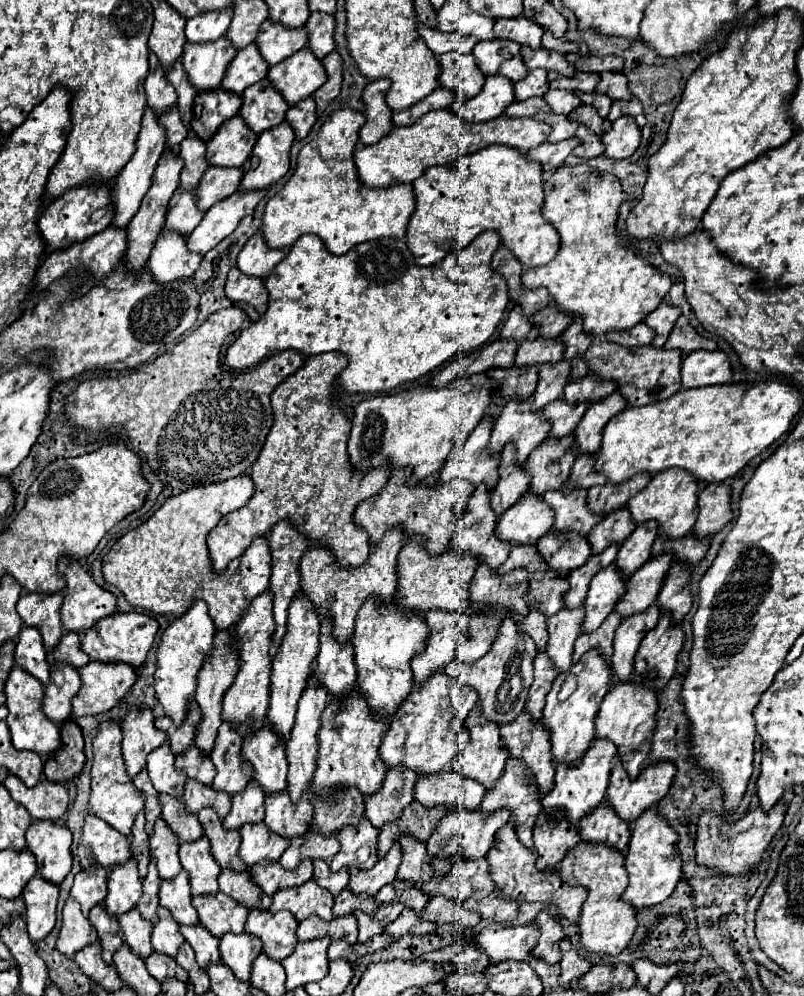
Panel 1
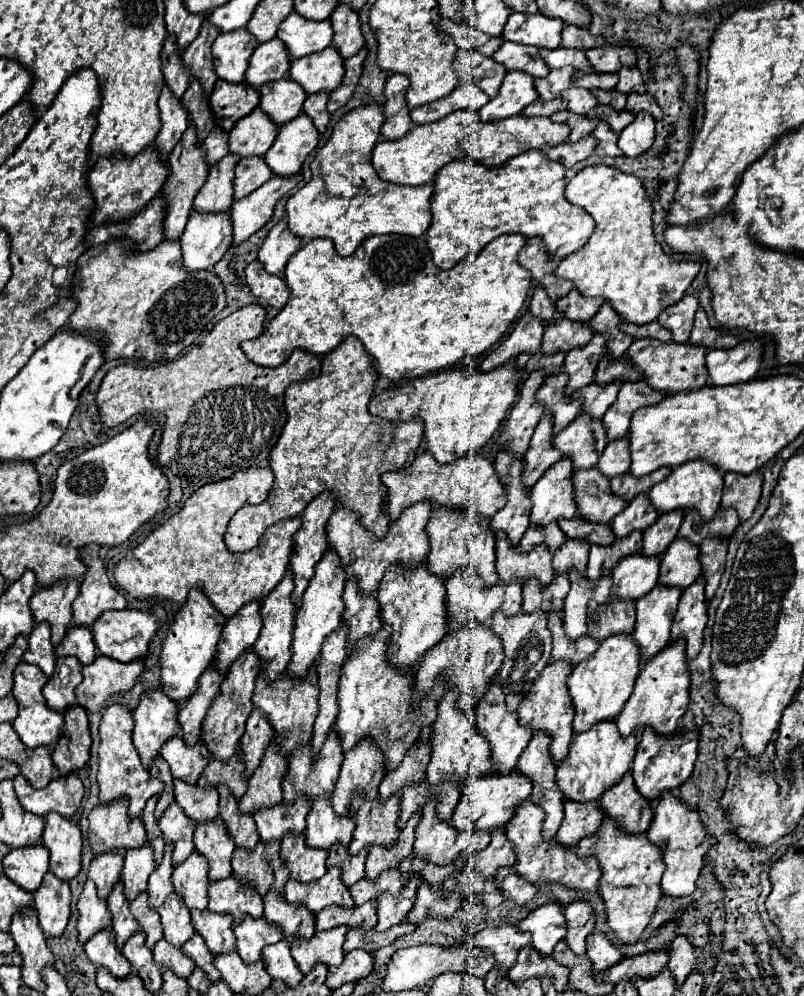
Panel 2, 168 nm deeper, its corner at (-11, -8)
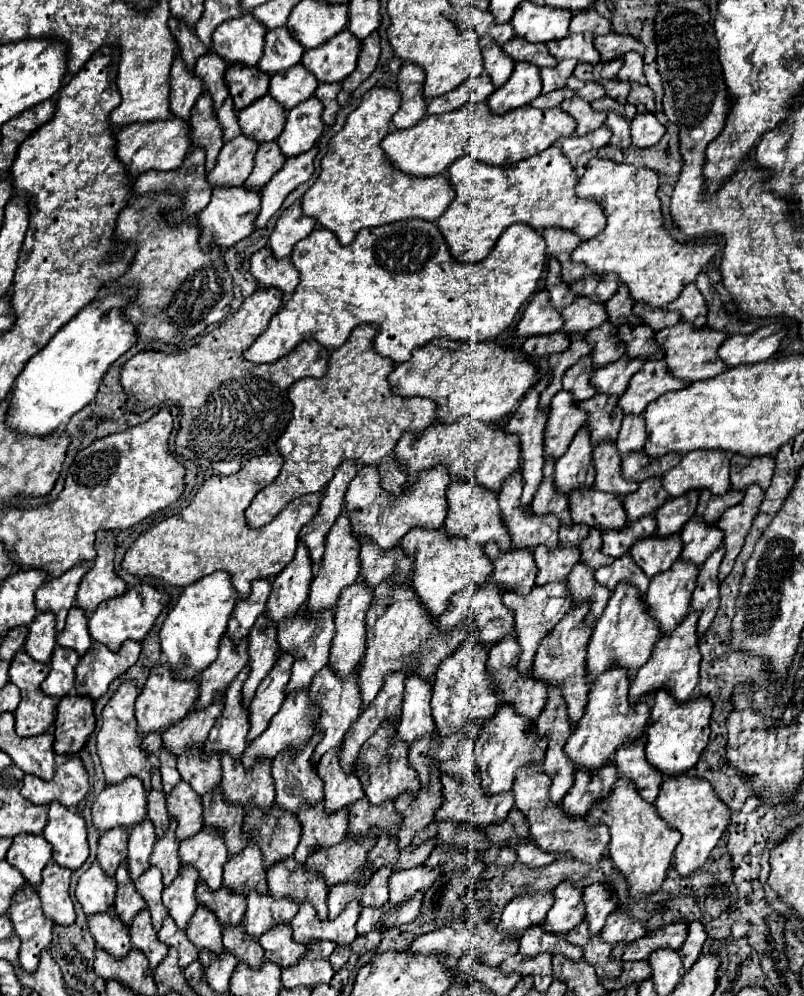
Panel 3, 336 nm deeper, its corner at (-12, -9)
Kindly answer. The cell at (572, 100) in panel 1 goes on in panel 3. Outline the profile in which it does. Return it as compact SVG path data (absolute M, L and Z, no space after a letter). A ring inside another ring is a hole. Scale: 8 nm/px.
M576 76L568 78L568 88L572 88L578 96L582 96L586 102L594 102L600 96L606 94L604 86L598 82L584 82L584 80L576 80Z

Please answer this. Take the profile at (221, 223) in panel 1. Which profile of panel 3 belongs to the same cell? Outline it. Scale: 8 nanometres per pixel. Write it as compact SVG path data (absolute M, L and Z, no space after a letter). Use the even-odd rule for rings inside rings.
M318 146L298 156L292 156L284 162L282 170L278 170L272 180L262 188L262 210L256 218L256 228L264 228L270 216L282 206L284 198L302 182L306 182L314 172L314 156L318 154Z

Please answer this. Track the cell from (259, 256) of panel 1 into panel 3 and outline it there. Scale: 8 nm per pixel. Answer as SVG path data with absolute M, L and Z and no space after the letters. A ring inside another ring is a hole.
M298 202L288 206L280 214L274 232L270 234L270 248L274 256L288 258L296 242L306 238L314 230L314 226L316 226L316 220L312 216L306 216Z

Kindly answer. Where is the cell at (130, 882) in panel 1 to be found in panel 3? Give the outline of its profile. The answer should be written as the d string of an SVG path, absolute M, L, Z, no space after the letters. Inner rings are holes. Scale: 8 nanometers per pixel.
M148 818L130 830L128 864L130 864L132 880L136 880L136 876L142 876L150 868L150 854L152 854L154 842L156 842L156 832Z

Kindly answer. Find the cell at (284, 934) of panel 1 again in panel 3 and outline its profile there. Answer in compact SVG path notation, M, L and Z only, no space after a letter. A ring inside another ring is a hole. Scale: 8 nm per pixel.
M290 856L290 860L280 860L280 864L268 868L268 892L274 898L288 896L296 902L310 902L318 910L320 920L328 916L328 886L324 880L320 880L320 876L306 872L304 864L296 864L294 856Z

